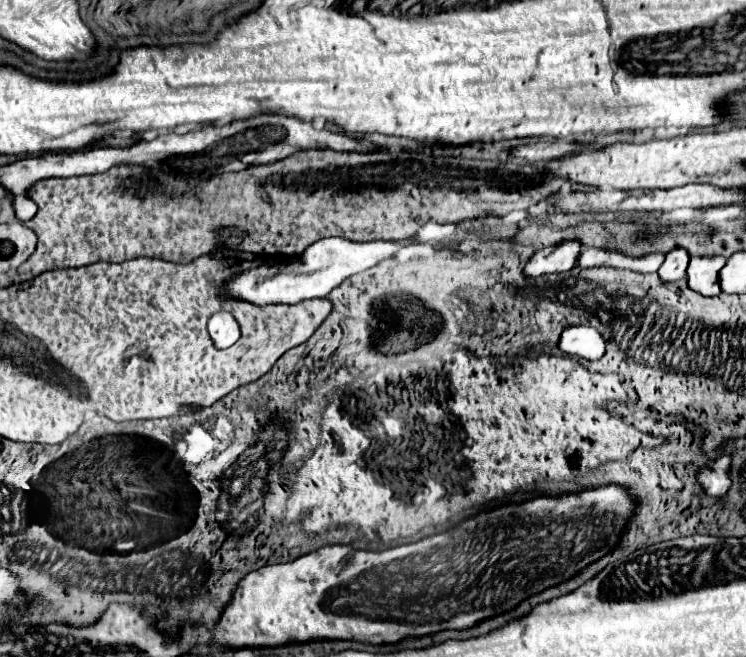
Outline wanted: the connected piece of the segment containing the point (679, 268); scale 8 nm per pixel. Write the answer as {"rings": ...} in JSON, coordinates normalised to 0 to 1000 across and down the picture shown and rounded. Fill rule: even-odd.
{"rings":[[[905,377],[894,387],[891,402],[883,408],[883,420],[894,429],[918,423],[921,405],[924,405],[924,384],[918,377]]]}

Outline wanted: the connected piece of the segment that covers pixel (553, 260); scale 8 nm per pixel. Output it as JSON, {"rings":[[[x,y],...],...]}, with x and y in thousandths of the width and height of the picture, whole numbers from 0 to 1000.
{"rings":[[[757,365],[744,374],[733,374],[706,399],[704,417],[706,420],[725,420],[725,417],[741,417],[741,414],[760,414],[773,402],[773,393],[779,387],[779,368],[776,365]]]}

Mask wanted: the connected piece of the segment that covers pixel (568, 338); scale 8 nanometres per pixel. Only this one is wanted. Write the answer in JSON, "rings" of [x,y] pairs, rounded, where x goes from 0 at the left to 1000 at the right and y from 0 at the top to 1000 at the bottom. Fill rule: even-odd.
{"rings":[[[757,496],[749,514],[749,530],[757,539],[800,548],[811,539],[811,521],[792,496]]]}

